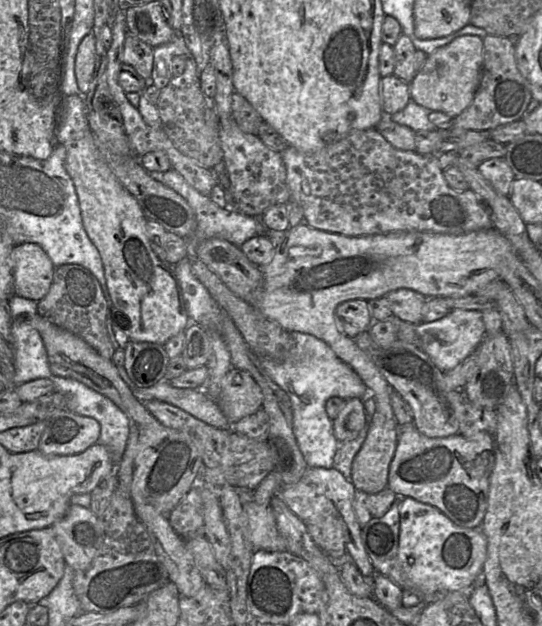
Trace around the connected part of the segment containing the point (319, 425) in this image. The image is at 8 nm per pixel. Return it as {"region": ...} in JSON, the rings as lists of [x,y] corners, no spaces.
{"region":[[[292,332],[294,346],[283,361],[260,358],[269,377],[287,394],[292,405],[293,433],[308,467],[333,468],[340,445],[333,430],[325,404],[331,397],[363,399],[369,389],[361,377],[342,361],[322,340],[304,333]]]}

